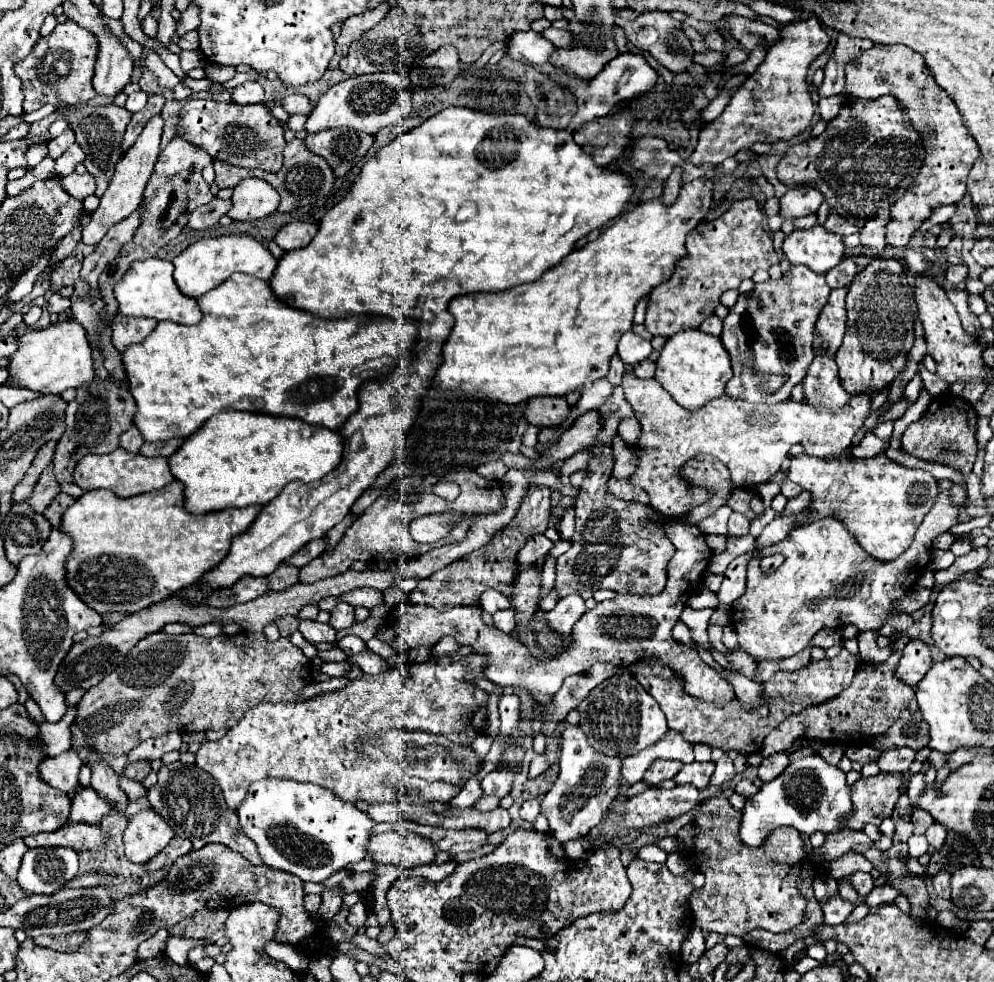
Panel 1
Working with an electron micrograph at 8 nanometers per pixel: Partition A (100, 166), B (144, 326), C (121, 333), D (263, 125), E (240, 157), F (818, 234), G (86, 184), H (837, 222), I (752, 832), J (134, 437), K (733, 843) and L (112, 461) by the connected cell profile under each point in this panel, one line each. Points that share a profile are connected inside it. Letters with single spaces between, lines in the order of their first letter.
A
B C
D E
F
G
H
I
J
K
L

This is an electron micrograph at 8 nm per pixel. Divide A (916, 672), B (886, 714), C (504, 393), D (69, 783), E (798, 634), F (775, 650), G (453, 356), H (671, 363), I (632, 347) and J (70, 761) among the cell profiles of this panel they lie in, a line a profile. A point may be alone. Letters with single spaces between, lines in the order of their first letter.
A
B
C G
D J
E F
H
I

